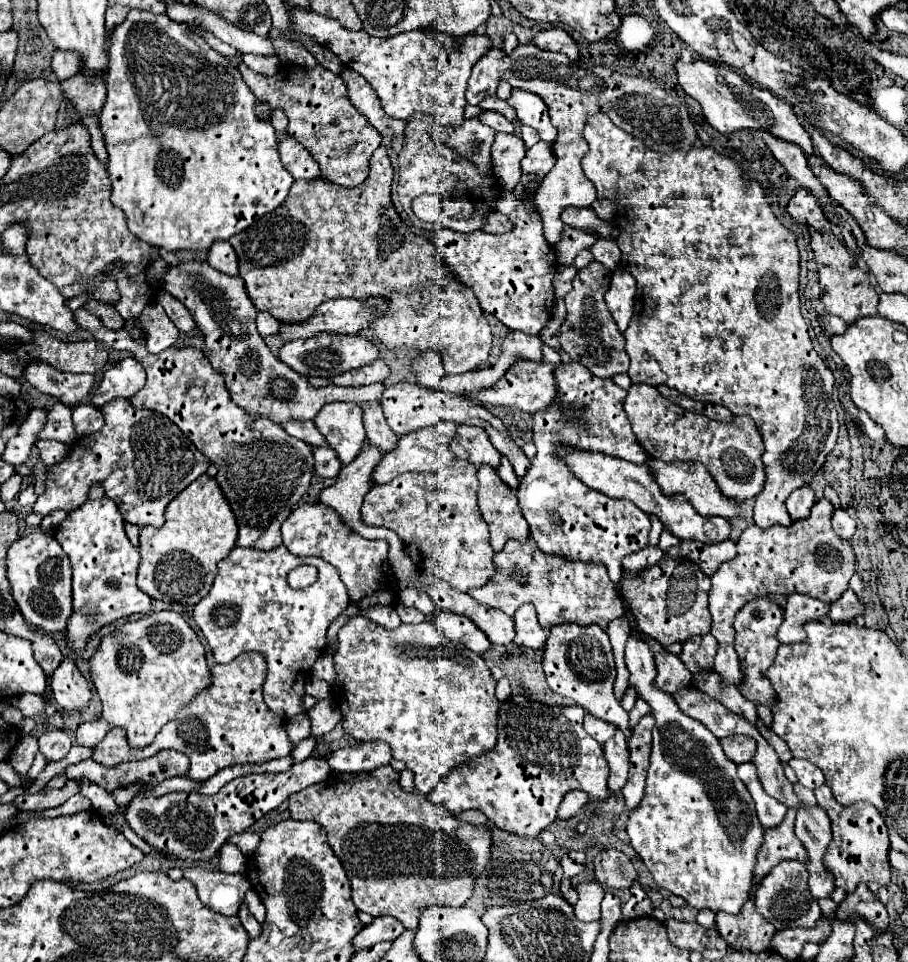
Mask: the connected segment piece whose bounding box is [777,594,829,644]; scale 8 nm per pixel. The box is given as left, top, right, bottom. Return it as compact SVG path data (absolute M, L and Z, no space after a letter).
M789 594L787 596L787 606L783 608L783 624L777 632L777 640L781 644L795 644L795 642L803 642L805 640L805 630L803 630L803 624L807 620L821 620L825 614L829 612L829 604L817 600L817 598L811 598L807 594Z

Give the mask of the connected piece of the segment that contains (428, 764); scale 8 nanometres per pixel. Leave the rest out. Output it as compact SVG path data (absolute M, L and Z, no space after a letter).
M353 616L337 634L339 652L335 654L337 682L333 694L341 708L341 724L353 740L383 740L391 744L393 758L403 760L415 772L415 790L429 794L437 782L459 764L485 754L497 742L497 698L495 678L485 660L465 646L445 638L435 622L401 624L387 630L369 618Z

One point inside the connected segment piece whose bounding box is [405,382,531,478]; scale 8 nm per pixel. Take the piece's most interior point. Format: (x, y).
(435, 405)

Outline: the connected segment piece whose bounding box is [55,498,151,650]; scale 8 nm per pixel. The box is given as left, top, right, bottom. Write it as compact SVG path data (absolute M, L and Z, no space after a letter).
M111 498L87 500L77 510L69 512L59 524L55 538L73 566L73 616L65 634L77 650L85 646L87 636L101 626L131 614L149 614L151 598L135 584L139 568L139 550L129 542L123 530L123 518Z

